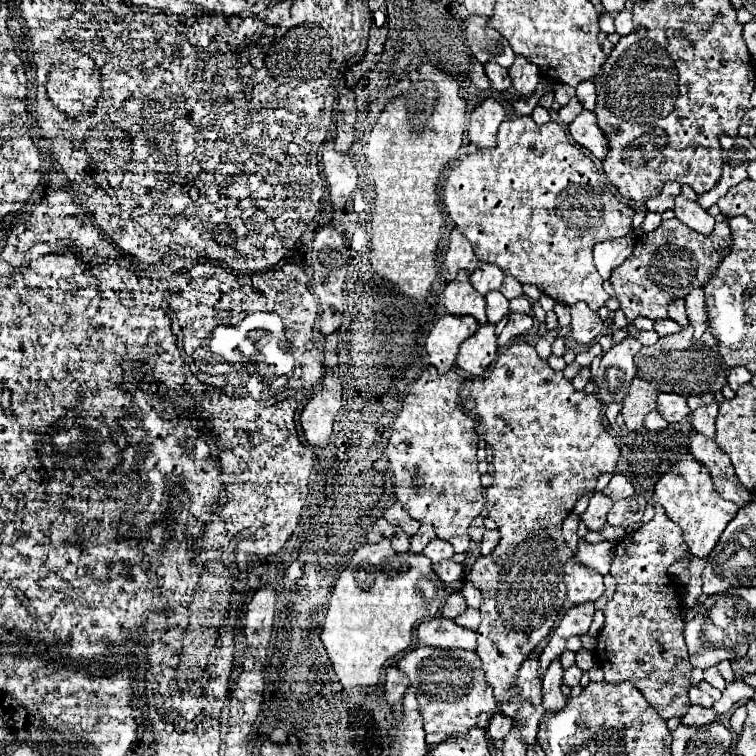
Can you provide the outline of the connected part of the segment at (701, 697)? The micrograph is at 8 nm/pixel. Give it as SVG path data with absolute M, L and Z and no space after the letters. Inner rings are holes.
M698 686L690 688L690 702L698 704L698 706L704 706L704 708L712 708L712 704L714 704L714 700L706 692L702 692Z

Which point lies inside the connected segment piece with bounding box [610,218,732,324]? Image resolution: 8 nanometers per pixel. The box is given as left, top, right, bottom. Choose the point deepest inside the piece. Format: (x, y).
(667, 263)

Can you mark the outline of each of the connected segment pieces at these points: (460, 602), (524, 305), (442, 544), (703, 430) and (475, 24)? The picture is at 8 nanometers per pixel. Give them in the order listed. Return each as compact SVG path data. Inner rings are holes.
M454 592L448 596L444 608L442 608L442 616L444 618L456 618L460 616L462 612L466 610L466 602L464 602L464 596L460 592Z
M526 296L514 298L514 300L510 300L510 310L512 312L522 312L522 314L532 314L532 302Z
M432 538L430 544L422 550L422 554L428 556L432 562L440 562L444 558L452 558L454 556L454 548L450 548L450 544L446 544L446 540Z
M712 402L708 406L700 406L698 410L694 410L692 412L692 426L696 428L696 432L714 438L716 414L718 414L718 404L716 402Z
M470 16L468 18L466 40L470 44L470 50L482 64L498 62L500 66L510 68L516 58L510 44L494 28L488 26L486 16Z

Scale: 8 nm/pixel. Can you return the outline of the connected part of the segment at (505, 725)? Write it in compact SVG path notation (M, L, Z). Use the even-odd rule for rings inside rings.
M496 712L496 714L490 718L488 734L490 734L492 738L504 740L504 738L506 738L506 734L510 732L510 728L512 728L512 720L510 720L508 716L504 716L504 714L498 714L498 712Z

